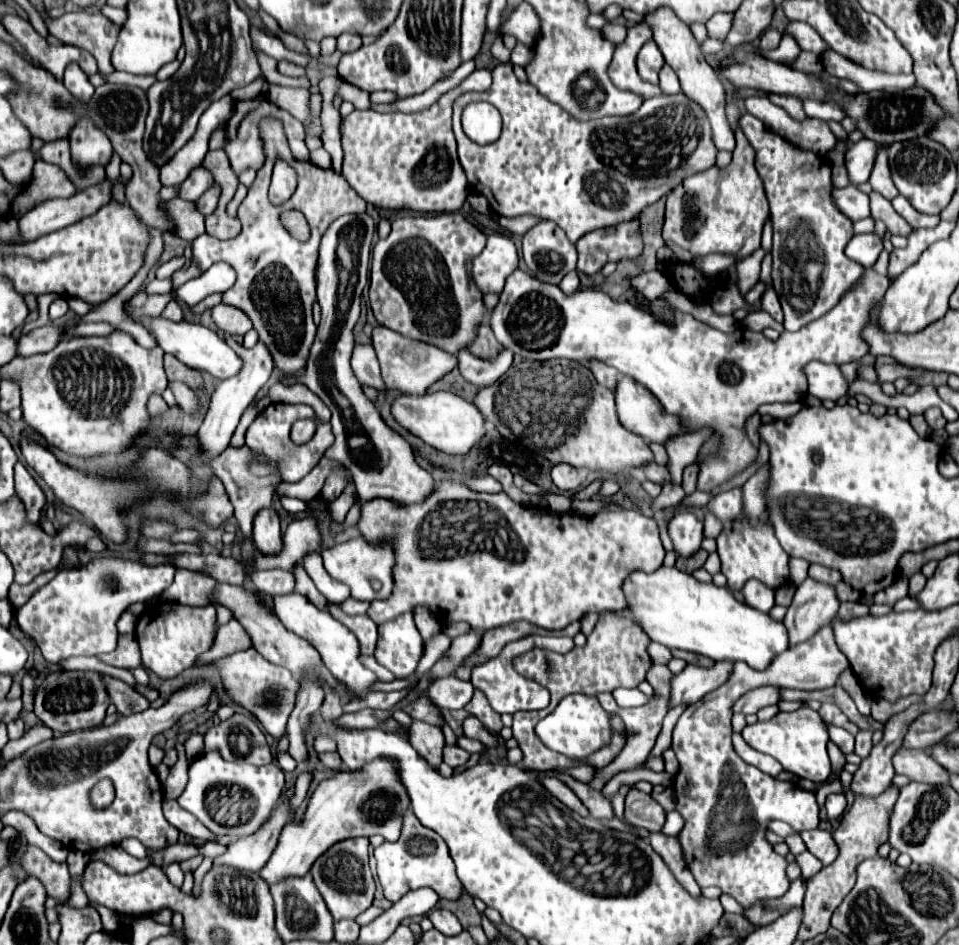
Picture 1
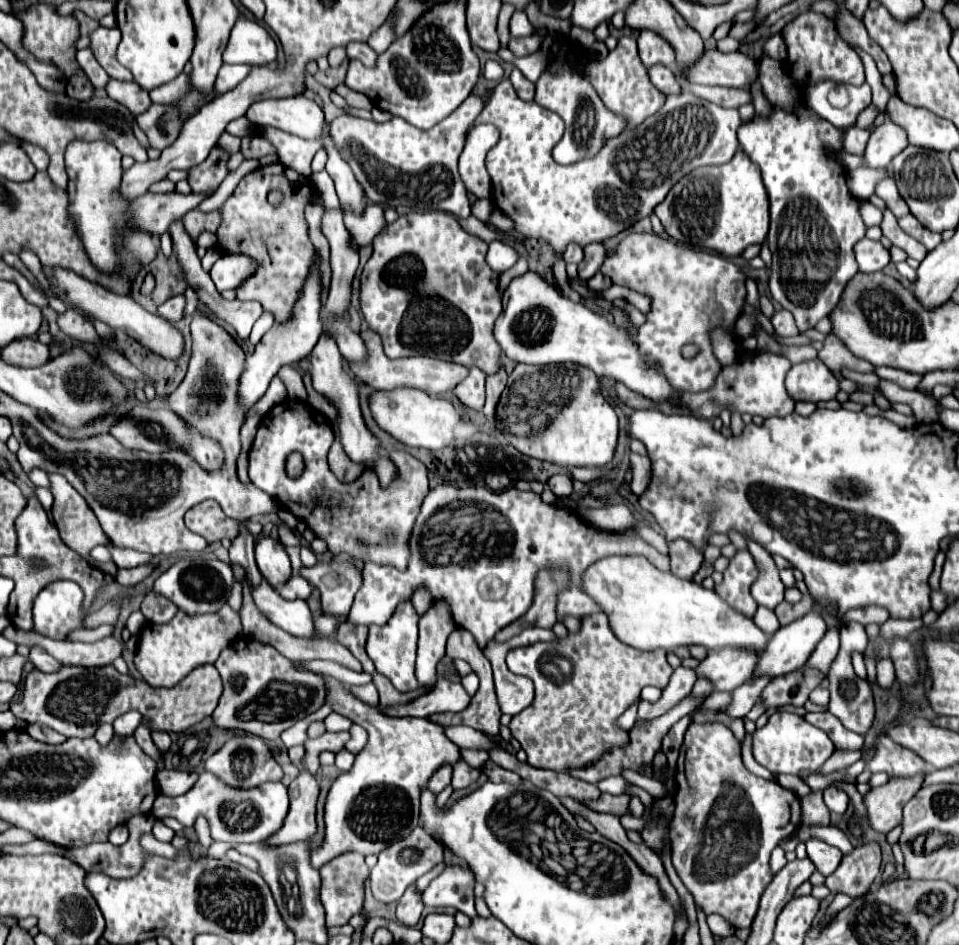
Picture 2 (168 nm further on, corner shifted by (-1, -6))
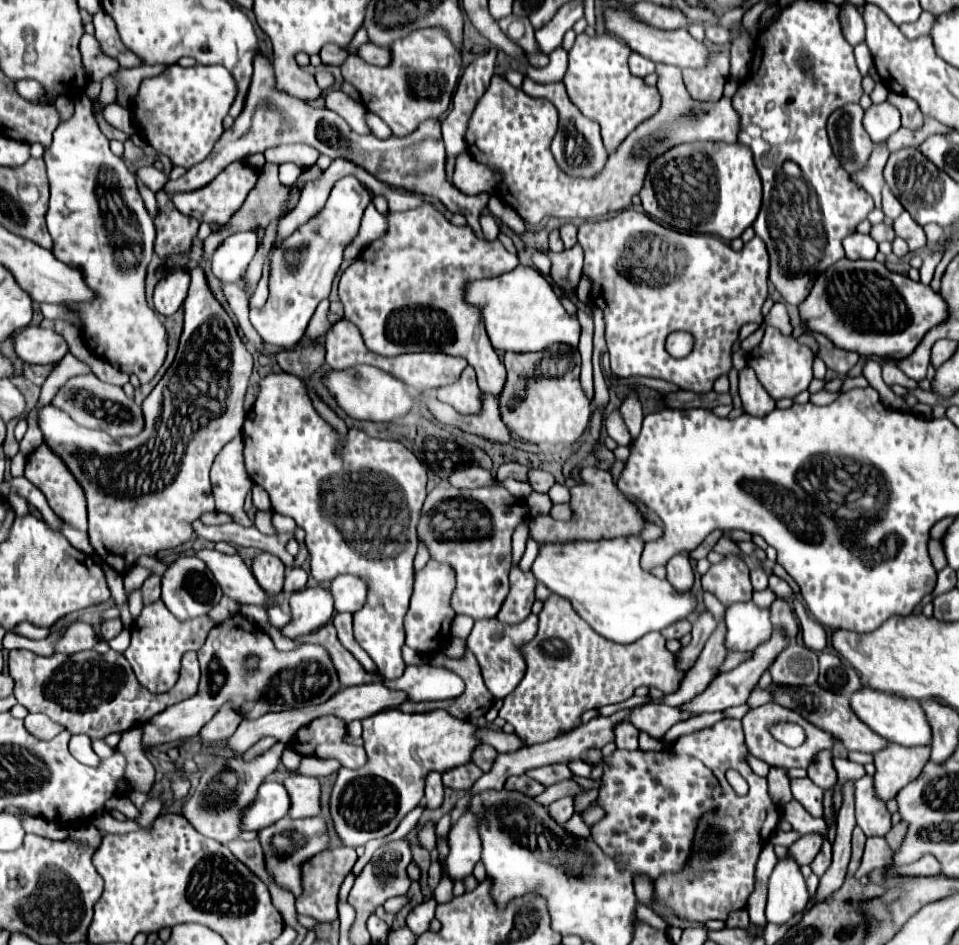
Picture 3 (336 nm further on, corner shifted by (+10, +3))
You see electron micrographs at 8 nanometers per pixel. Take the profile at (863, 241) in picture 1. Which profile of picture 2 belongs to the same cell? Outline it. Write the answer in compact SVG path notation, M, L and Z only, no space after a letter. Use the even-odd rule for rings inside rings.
M862 238L854 246L854 254L862 272L878 272L890 262L890 252L880 242L872 242L868 238Z

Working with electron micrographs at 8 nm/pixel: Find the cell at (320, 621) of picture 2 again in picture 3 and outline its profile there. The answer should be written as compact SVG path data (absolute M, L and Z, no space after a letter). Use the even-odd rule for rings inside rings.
M269 609L269 621L275 627L285 627L291 621L291 617L281 609Z

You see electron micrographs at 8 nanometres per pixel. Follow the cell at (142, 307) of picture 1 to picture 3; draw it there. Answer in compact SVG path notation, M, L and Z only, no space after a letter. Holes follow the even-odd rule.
M179 269L169 277L161 279L153 293L155 311L161 315L173 315L183 305L187 297L187 287L189 287L189 273L185 269Z

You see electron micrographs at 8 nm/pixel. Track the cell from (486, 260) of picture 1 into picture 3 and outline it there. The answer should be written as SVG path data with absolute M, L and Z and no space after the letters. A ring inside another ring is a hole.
M483 215L481 217L481 229L483 229L483 235L485 235L487 241L495 241L497 235L499 235L499 225L497 225L493 215Z

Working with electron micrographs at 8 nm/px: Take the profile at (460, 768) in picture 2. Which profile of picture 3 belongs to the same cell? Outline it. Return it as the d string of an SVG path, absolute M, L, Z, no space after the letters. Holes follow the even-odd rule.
M465 763L459 767L453 767L443 773L443 785L451 789L469 789L473 783L481 777L481 769L475 767L473 763Z

